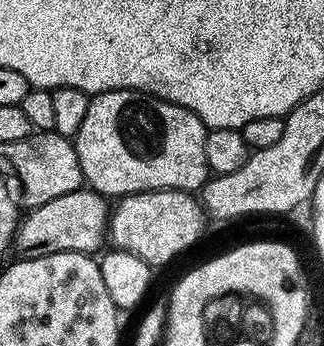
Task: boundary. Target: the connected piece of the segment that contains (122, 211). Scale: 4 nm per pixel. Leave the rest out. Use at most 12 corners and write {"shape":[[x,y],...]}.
{"shape":[[182,189],[119,198],[111,244],[153,267],[204,233]]}

